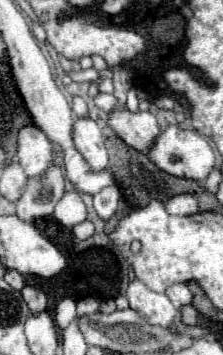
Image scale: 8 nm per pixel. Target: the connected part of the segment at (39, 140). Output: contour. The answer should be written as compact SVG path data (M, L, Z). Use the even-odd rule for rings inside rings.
M34 124L22 128L18 134L18 162L22 164L26 176L42 176L52 162L52 144L46 134Z

